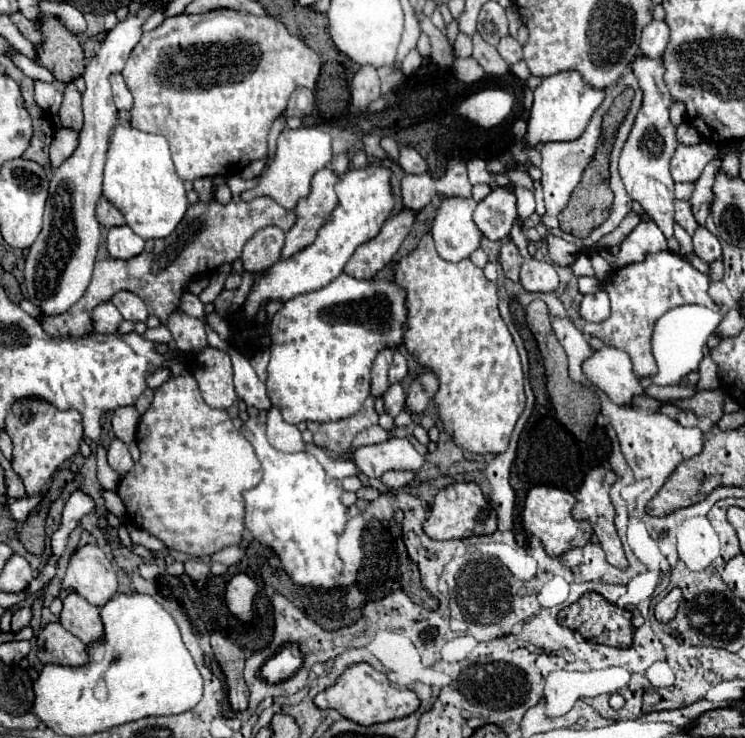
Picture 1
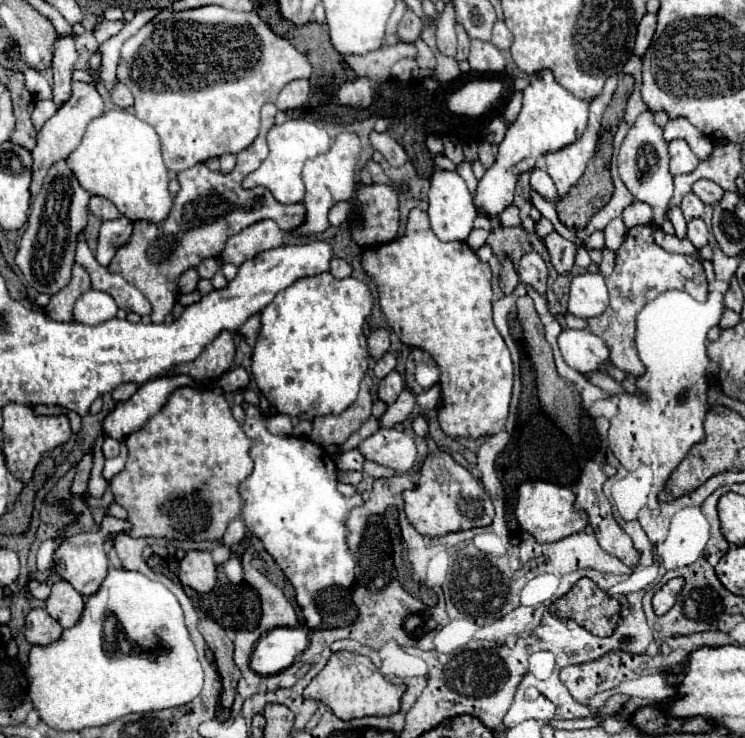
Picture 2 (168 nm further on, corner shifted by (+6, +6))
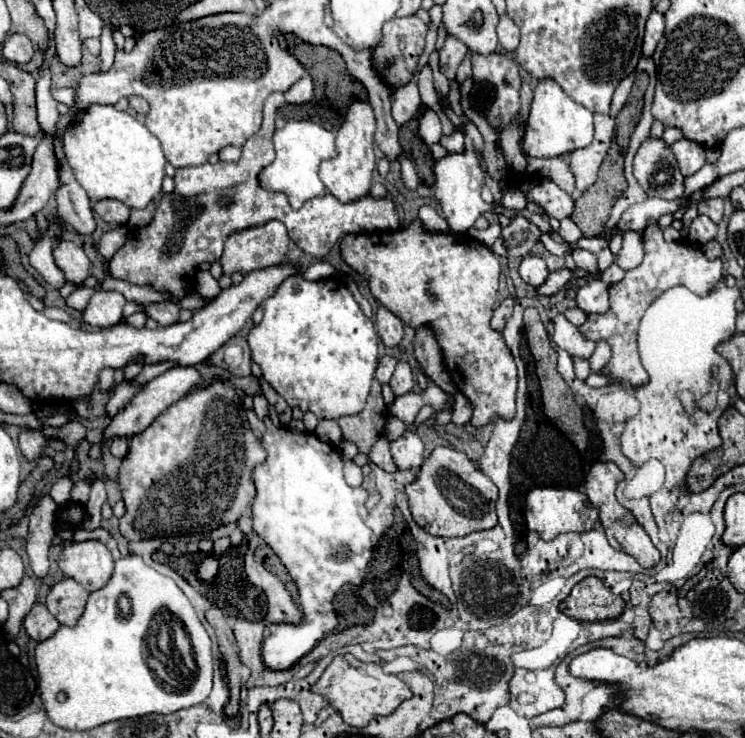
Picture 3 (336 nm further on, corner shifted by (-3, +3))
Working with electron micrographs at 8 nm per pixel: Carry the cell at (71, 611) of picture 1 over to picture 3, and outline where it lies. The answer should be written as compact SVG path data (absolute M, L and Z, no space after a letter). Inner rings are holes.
M64 578L50 588L46 606L60 624L76 626L76 622L84 614L86 600L88 600L88 592L76 580Z

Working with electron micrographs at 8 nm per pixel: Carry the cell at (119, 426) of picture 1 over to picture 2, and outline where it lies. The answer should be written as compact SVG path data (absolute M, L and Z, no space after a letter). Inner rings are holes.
M123 383L123 385L119 385L115 391L113 391L113 399L115 401L125 401L125 399L129 399L135 391L137 391L137 383Z

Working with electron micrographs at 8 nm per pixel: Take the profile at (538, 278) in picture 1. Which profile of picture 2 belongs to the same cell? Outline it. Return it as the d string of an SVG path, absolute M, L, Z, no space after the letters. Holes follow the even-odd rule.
M527 253L521 257L519 267L517 267L521 283L531 285L537 293L545 297L547 291L547 265L537 253Z

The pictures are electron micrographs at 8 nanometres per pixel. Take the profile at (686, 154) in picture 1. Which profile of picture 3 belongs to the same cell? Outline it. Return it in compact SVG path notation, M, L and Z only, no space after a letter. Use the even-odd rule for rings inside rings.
M678 140L676 144L672 144L672 152L676 154L680 172L684 176L698 172L706 162L704 148L698 142L692 142L692 140Z

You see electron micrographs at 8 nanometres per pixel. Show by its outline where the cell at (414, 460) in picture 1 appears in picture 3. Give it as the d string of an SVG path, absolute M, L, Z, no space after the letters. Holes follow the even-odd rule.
M406 430L390 442L390 452L398 470L418 470L424 462L424 444L414 430Z

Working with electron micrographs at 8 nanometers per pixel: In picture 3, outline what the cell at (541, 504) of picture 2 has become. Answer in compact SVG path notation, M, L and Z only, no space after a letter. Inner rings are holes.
M541 486L534 488L534 490L526 496L527 528L534 530L534 532L538 532L542 540L554 540L558 534L564 534L564 532L588 532L588 530L594 528L596 520L598 520L598 510L586 506L586 494L578 489Z

